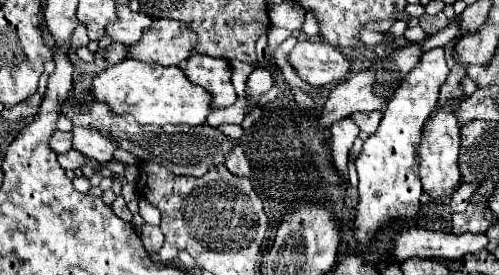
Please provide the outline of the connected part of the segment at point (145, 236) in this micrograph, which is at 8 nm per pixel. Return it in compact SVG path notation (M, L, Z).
M145 223L145 225L141 227L141 241L143 241L147 253L153 255L153 253L157 253L157 251L161 249L161 245L163 245L163 233L161 233L161 229L159 229L157 225Z

